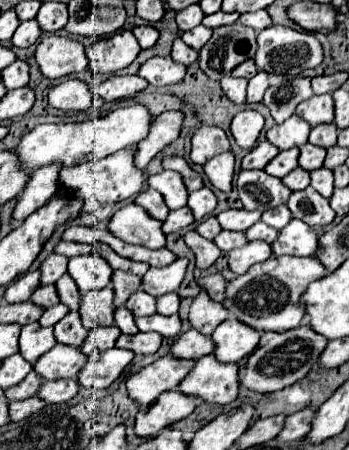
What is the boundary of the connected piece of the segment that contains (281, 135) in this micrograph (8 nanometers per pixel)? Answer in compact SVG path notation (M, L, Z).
M294 114L286 122L272 126L266 132L266 138L274 146L278 146L280 150L290 150L294 146L306 144L308 142L308 134L310 134L310 124L300 120L300 116Z

